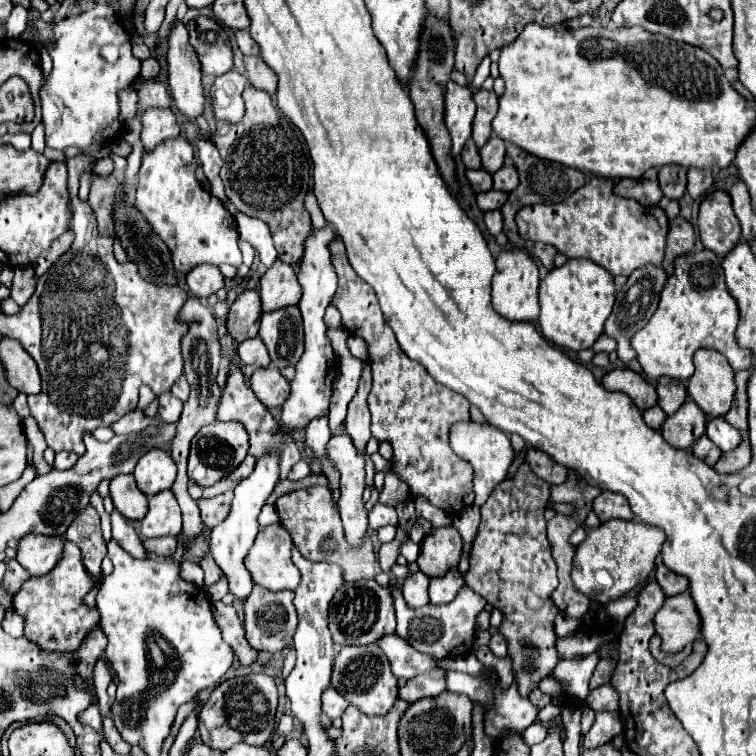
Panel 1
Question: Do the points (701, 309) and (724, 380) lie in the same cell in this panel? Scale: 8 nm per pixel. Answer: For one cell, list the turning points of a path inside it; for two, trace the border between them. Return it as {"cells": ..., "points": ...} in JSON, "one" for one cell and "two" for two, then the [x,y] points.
{"cells":"two","points":[[686,381],[689,381],[689,378],[694,374],[693,356],[700,349],[713,349],[720,352],[723,356],[727,357],[727,360],[736,371]]}

